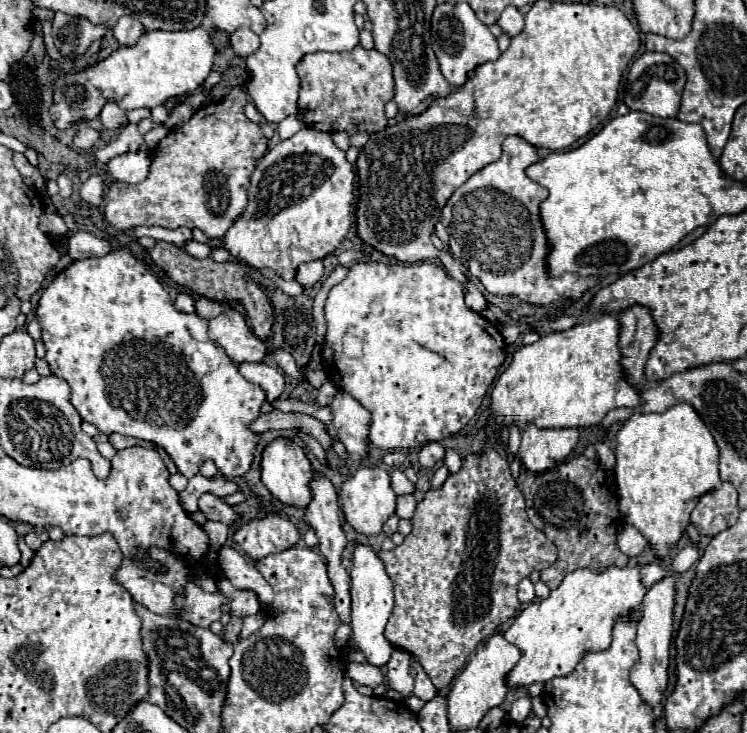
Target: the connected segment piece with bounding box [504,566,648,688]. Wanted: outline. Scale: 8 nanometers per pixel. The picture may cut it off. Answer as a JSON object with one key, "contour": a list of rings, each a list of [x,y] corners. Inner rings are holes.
{"contour":[[[640,566],[608,568],[600,574],[588,568],[570,572],[546,600],[528,604],[504,632],[504,638],[520,650],[520,660],[506,674],[506,684],[516,688],[568,676],[586,652],[598,652],[610,646],[616,616],[630,608],[640,616],[640,604],[646,592],[648,588],[640,582]]]}

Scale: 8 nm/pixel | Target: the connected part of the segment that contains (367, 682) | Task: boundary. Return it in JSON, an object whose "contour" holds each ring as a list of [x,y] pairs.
{"contour":[[[350,662],[344,666],[344,676],[348,676],[350,680],[356,680],[358,684],[364,684],[364,686],[370,686],[370,688],[376,688],[384,682],[384,674],[380,668],[372,666],[372,664],[356,664],[356,662]]]}

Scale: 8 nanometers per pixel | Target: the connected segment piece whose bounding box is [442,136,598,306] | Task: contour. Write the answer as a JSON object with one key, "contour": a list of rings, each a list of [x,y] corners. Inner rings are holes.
{"contour":[[[508,136],[502,142],[502,156],[500,160],[484,166],[480,172],[470,176],[446,202],[442,208],[442,224],[450,234],[450,252],[454,260],[458,260],[474,278],[478,278],[484,288],[492,294],[514,294],[530,304],[550,304],[558,298],[578,298],[588,288],[592,288],[598,278],[580,278],[574,274],[562,274],[560,278],[550,278],[546,270],[546,254],[548,254],[548,242],[544,236],[544,228],[540,222],[540,202],[546,200],[548,192],[540,184],[532,182],[526,176],[526,168],[530,164],[538,162],[538,152],[532,144],[528,144],[520,136]]]}

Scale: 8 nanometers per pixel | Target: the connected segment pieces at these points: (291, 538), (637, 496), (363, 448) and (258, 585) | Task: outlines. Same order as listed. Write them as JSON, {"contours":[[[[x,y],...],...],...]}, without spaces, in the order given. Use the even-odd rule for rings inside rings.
{"contours":[[[[258,496],[256,500],[264,506],[266,516],[242,524],[234,532],[232,542],[236,542],[238,548],[252,560],[260,560],[268,554],[278,554],[296,546],[300,540],[296,524],[282,518],[272,502],[264,500],[262,496]]],[[[676,404],[674,408],[662,414],[640,414],[640,412],[632,414],[632,418],[620,428],[616,446],[618,446],[618,472],[614,468],[614,474],[618,484],[620,514],[626,524],[632,524],[644,534],[656,558],[662,560],[670,554],[670,550],[680,540],[684,528],[690,524],[690,512],[698,504],[700,496],[722,484],[718,474],[718,446],[710,430],[690,404]]],[[[342,390],[338,391],[330,407],[336,440],[340,440],[346,446],[352,460],[368,458],[370,412]]],[[[224,546],[218,554],[218,562],[224,570],[224,576],[232,582],[232,586],[240,590],[252,590],[258,596],[262,610],[270,608],[274,600],[274,592],[270,584],[262,578],[262,574],[256,570],[256,566],[248,564],[244,554],[240,554],[236,548]]]]}

